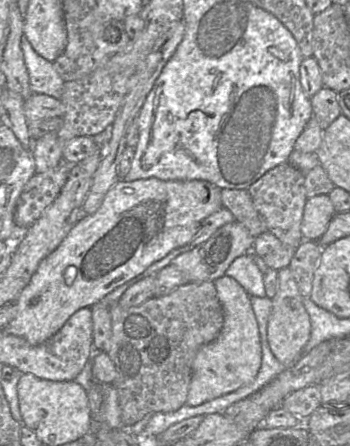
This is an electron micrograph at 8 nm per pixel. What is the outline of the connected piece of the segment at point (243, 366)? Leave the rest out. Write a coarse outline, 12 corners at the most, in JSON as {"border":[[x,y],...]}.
{"border":[[225,275],[217,338],[194,358],[198,406],[250,384],[262,362],[250,295]]}

